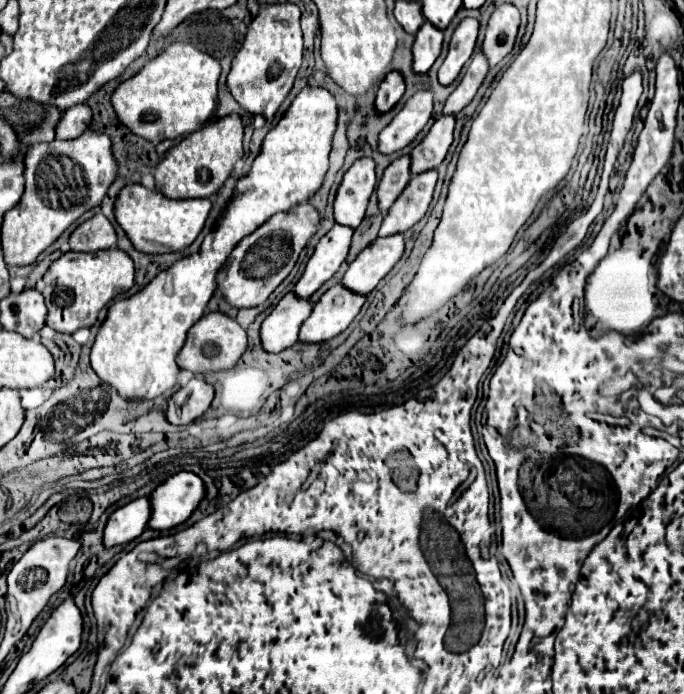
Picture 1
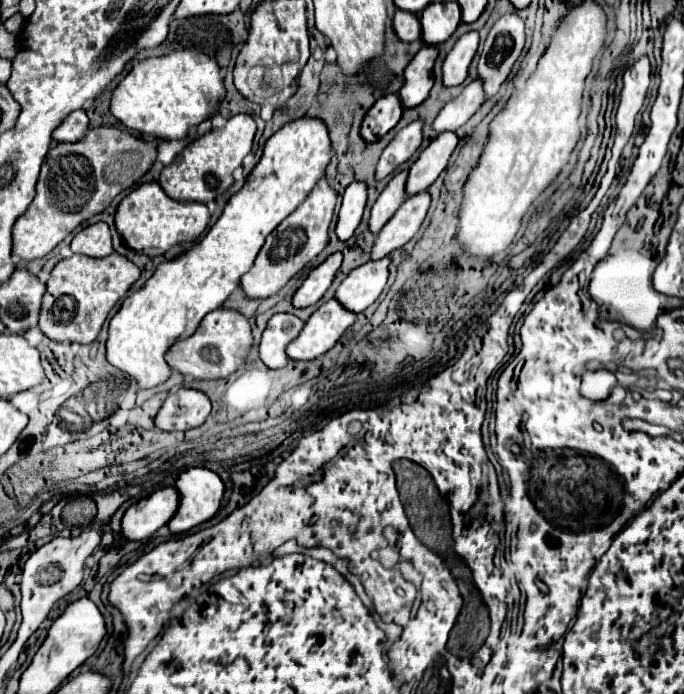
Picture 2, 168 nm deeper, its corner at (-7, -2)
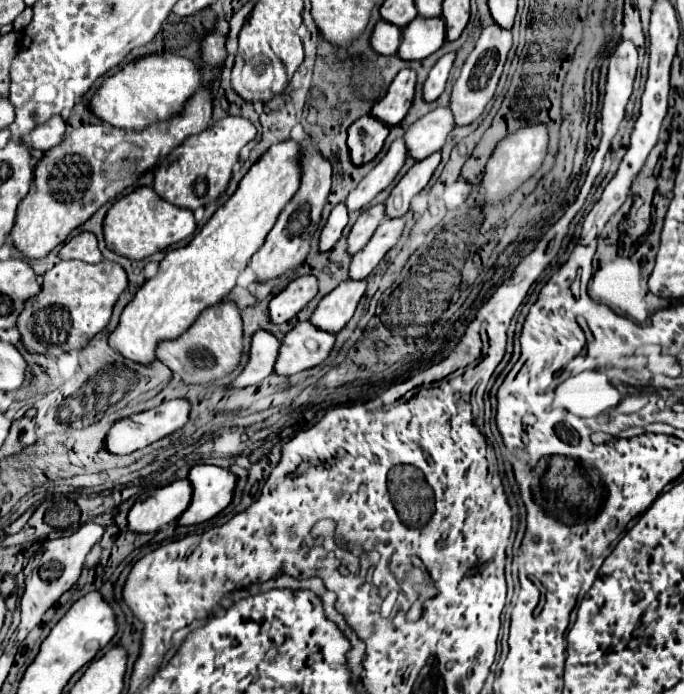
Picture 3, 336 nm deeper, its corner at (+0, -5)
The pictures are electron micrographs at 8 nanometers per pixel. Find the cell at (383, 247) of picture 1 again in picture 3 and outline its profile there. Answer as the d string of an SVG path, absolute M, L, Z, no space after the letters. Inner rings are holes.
M344 281L332 293L328 293L310 317L310 323L320 331L338 333L354 315L360 297L366 291L366 281Z

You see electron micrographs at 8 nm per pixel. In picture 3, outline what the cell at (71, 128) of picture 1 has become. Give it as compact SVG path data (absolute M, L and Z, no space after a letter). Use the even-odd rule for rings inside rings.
M52 117L52 121L46 121L44 125L38 125L36 129L32 129L32 133L28 133L28 137L24 137L24 145L40 149L40 151L48 151L50 147L54 147L62 141L64 133L66 133L64 119Z

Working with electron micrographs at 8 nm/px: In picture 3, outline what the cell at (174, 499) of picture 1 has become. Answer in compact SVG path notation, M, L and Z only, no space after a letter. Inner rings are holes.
M194 465L188 475L194 493L188 509L178 517L180 525L204 523L226 509L234 497L236 475L216 465Z

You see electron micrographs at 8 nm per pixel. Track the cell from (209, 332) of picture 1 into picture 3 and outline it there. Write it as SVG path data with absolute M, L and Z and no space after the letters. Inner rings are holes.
M226 301L204 309L204 313L200 313L200 317L178 339L162 341L156 357L168 365L172 373L180 375L184 383L208 383L230 375L240 363L242 349L242 315L234 301Z

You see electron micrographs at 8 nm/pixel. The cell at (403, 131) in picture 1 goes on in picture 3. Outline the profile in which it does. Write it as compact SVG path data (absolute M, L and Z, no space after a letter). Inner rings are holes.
M396 139L390 151L382 157L382 161L360 181L360 185L346 197L344 205L348 211L364 209L380 191L384 191L394 177L398 175L400 167L406 161L406 147L402 139Z

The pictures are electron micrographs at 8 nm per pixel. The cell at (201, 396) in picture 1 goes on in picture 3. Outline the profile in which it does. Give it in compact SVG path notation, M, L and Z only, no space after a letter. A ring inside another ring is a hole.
M172 399L172 401L166 401L158 407L152 407L152 409L146 409L142 413L134 413L130 417L124 417L124 419L118 419L112 429L108 431L106 439L104 439L104 449L112 455L128 455L128 453L134 453L170 433L174 433L176 429L184 427L186 421L188 421L188 413L190 413L190 405L188 401L184 399Z

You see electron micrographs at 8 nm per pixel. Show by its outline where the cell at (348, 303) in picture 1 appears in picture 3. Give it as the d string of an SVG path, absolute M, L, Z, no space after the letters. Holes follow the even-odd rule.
M310 321L296 323L294 329L284 337L280 355L274 367L276 375L296 375L300 371L320 365L334 347L334 335L324 333L310 325Z

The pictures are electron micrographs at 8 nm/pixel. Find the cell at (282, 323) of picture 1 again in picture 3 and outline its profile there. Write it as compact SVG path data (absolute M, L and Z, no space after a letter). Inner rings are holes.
M270 331L254 333L248 365L228 385L228 389L242 389L242 387L258 385L262 379L272 375L274 373L274 363L276 363L278 349L280 349L280 341Z

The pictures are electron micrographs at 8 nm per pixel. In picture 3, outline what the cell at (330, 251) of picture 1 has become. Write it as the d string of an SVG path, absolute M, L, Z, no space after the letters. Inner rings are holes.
M314 275L294 279L286 289L282 289L270 303L268 303L268 317L270 323L280 325L290 321L304 305L312 301L318 291L318 283Z

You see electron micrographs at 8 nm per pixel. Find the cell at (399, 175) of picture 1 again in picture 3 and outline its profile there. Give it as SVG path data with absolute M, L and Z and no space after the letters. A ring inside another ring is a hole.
M374 205L370 209L366 209L358 221L354 223L352 231L348 233L348 253L350 255L356 255L368 241L370 237L374 235L376 227L380 225L380 221L384 221L386 215L384 215L384 205Z

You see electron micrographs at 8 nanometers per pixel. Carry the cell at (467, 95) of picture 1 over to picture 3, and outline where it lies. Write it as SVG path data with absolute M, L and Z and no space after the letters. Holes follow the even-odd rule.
M438 107L428 115L420 117L404 133L408 157L412 157L414 161L422 161L432 153L440 151L452 129L454 129L454 117L450 107Z

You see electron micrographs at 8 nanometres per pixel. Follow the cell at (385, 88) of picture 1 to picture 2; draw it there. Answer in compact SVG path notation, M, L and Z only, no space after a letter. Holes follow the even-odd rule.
M387 94L375 102L375 106L367 112L361 128L361 136L367 142L377 140L377 136L387 134L401 118L403 114L403 102L397 94Z

